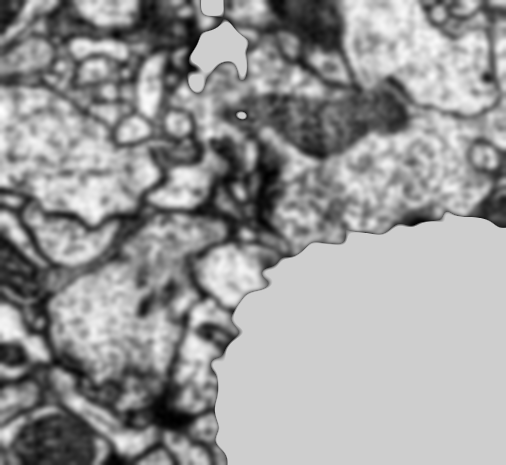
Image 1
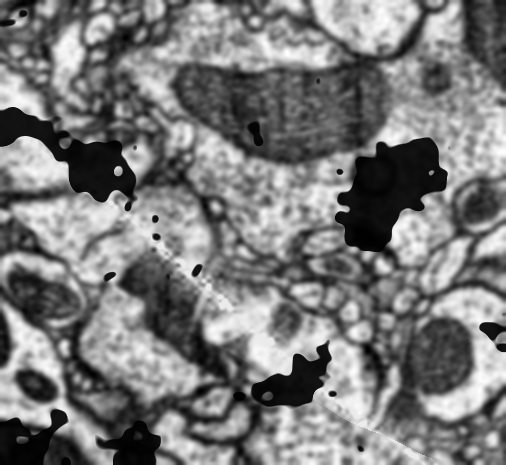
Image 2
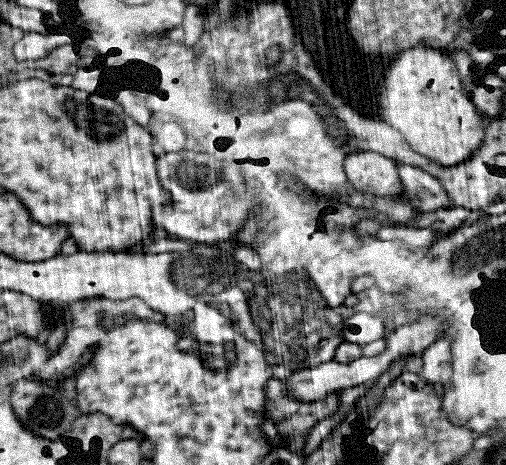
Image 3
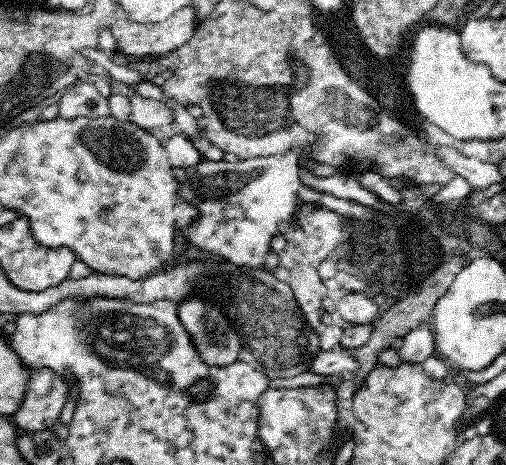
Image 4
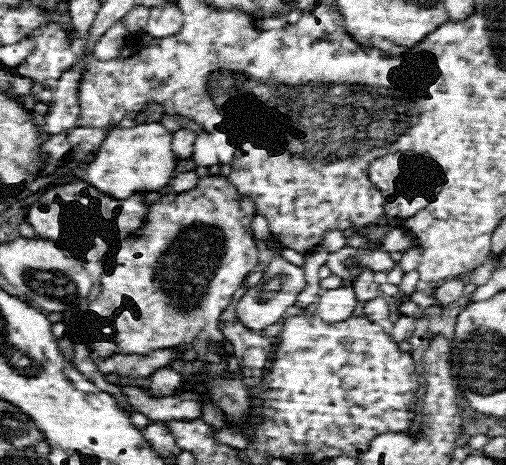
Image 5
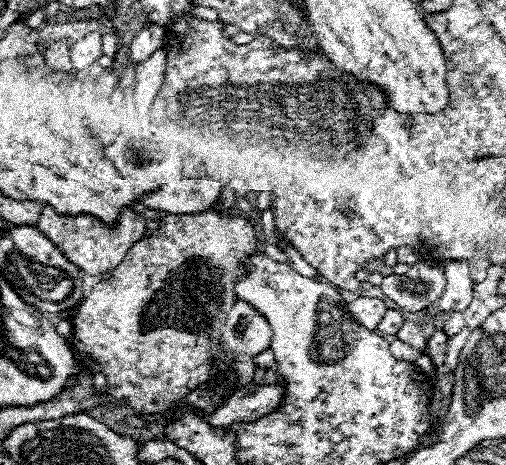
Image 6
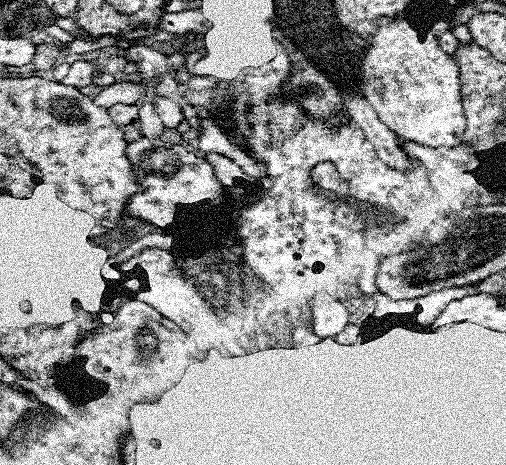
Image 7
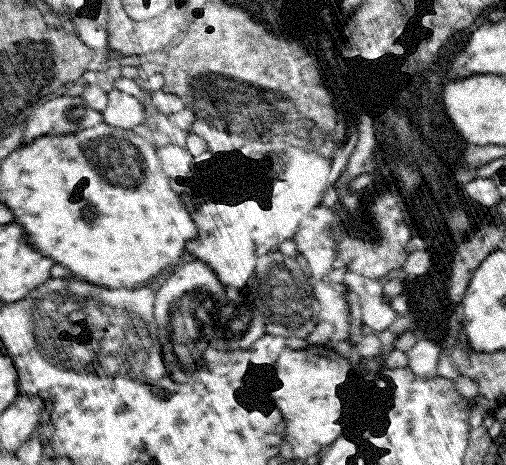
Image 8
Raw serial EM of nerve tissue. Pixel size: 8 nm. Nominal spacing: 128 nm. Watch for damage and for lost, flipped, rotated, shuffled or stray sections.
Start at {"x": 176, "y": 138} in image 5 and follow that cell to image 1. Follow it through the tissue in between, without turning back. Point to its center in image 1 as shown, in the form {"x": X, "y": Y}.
{"x": 133, "y": 130}

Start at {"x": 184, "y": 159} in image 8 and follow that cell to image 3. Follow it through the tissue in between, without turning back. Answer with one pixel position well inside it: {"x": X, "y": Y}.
{"x": 172, "y": 138}

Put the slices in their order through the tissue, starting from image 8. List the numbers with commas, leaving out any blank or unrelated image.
8, 4, 3, 7, 1, 6, 2, 5

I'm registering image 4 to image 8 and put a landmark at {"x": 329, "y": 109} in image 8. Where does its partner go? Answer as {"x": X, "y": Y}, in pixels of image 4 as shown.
{"x": 339, "y": 76}

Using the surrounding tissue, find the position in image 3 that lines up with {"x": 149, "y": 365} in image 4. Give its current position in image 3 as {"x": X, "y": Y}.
{"x": 160, "y": 337}

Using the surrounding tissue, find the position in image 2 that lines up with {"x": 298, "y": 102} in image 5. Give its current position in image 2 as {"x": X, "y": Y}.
{"x": 262, "y": 99}

